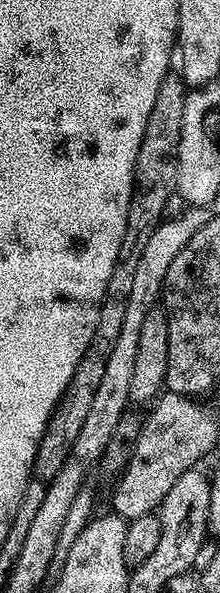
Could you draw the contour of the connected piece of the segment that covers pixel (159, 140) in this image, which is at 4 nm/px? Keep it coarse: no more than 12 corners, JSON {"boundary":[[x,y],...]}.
{"boundary":[[163,78],[133,171],[119,258],[62,401],[91,410],[139,258],[177,191],[187,85]]}

